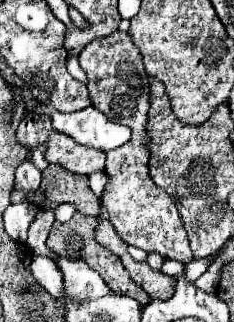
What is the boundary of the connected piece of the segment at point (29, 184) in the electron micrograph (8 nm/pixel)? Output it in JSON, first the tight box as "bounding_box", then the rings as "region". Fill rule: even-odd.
{"bounding_box":[16,159,40,193],"region":[[[26,159],[16,171],[16,191],[32,193],[38,191],[38,187],[40,187],[40,171],[30,159]]]}

